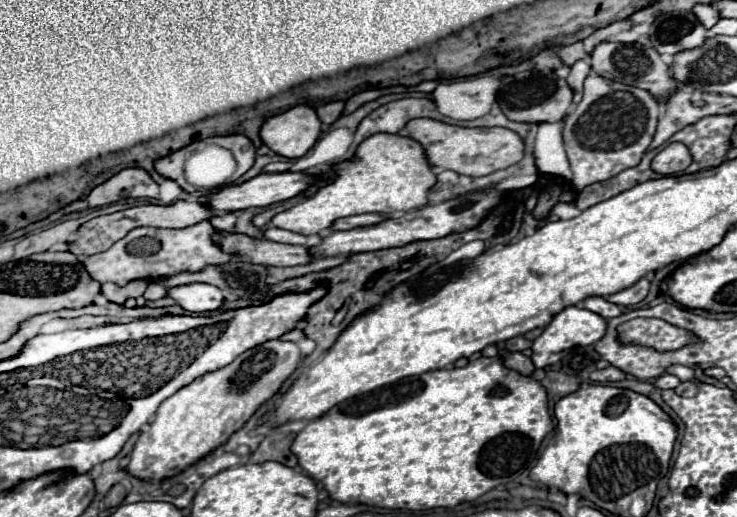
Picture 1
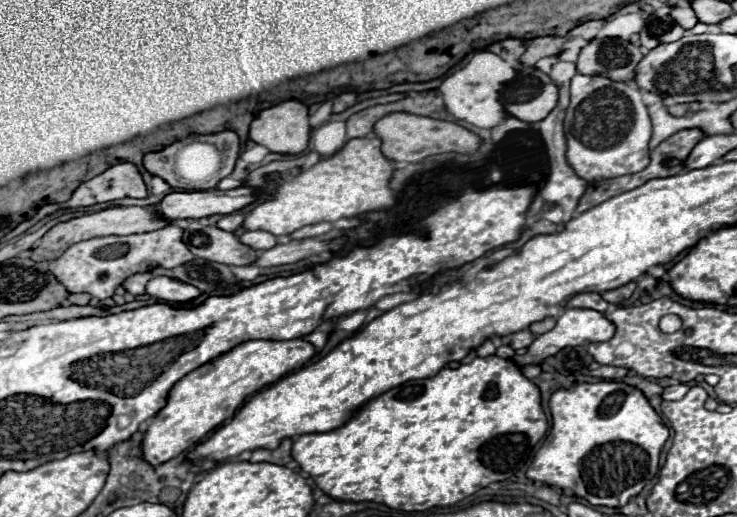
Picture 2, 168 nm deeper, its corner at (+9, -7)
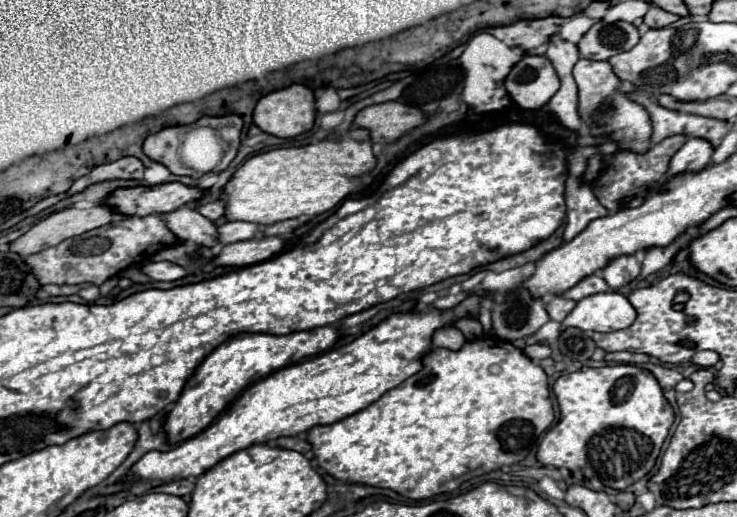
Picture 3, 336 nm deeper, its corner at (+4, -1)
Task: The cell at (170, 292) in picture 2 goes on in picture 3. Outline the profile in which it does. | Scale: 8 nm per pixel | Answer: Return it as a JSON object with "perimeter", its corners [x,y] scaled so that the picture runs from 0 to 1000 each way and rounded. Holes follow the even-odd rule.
{"perimeter":[[[194,507],[191,526],[199,530],[205,542],[218,542],[218,545],[237,545],[237,542],[254,534],[251,518],[246,518],[235,507]]]}

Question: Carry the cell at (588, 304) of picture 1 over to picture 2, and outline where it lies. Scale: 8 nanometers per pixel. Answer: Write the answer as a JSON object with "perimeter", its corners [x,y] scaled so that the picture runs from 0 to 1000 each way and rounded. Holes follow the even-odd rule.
{"perimeter":[[[795,565],[795,569],[782,569],[773,584],[771,584],[771,596],[801,596],[801,600],[809,600],[814,607],[822,607],[825,600],[825,584],[817,580],[814,569],[809,565]]]}

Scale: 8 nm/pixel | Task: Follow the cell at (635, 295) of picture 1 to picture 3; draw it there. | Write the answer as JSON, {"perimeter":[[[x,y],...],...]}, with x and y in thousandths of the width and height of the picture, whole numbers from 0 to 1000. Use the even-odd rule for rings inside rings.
{"perimeter":[[[840,495],[840,499],[832,499],[818,522],[815,522],[815,534],[821,538],[821,545],[840,561],[843,553],[853,549],[859,538],[864,538],[870,522],[870,511],[864,507],[862,495]]]}

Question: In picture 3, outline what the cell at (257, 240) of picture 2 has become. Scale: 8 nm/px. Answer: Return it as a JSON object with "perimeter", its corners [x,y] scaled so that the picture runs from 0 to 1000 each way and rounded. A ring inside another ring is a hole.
{"perimeter":[[[305,429],[294,437],[294,464],[300,472],[313,472],[324,464],[338,464],[351,449],[349,433],[341,429]]]}

